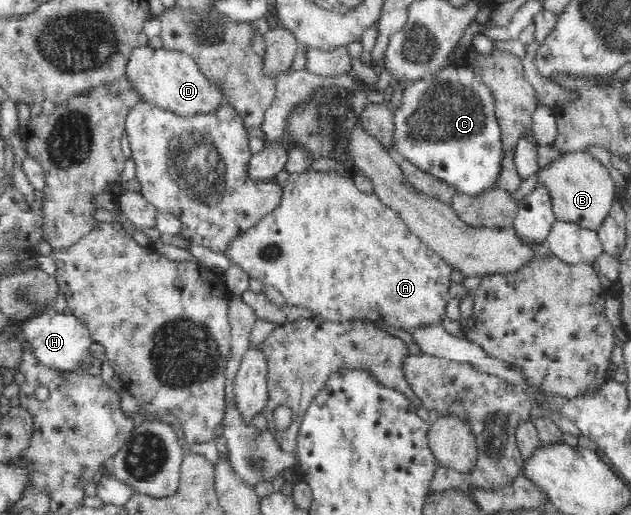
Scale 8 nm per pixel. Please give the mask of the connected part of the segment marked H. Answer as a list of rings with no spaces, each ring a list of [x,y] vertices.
[[[53,305],[49,306],[43,315],[25,323],[22,327],[24,338],[30,343],[35,357],[42,365],[60,372],[76,371],[89,357],[91,336],[89,330],[77,317],[56,312]]]

